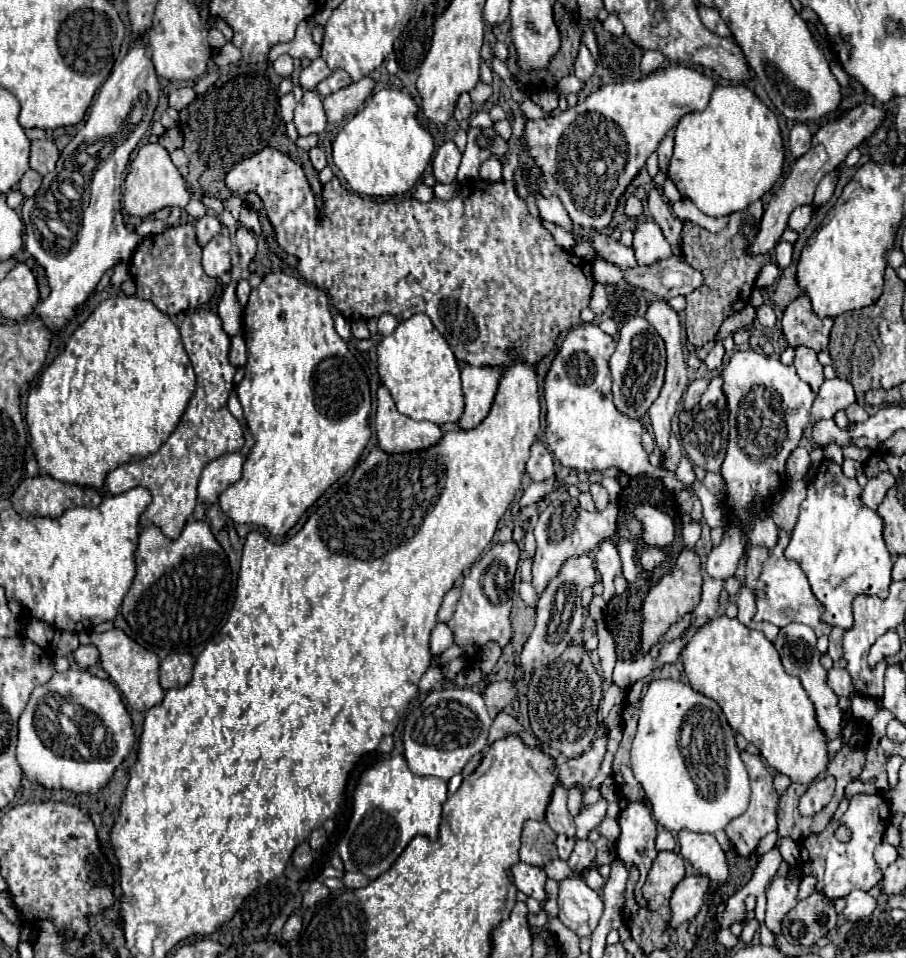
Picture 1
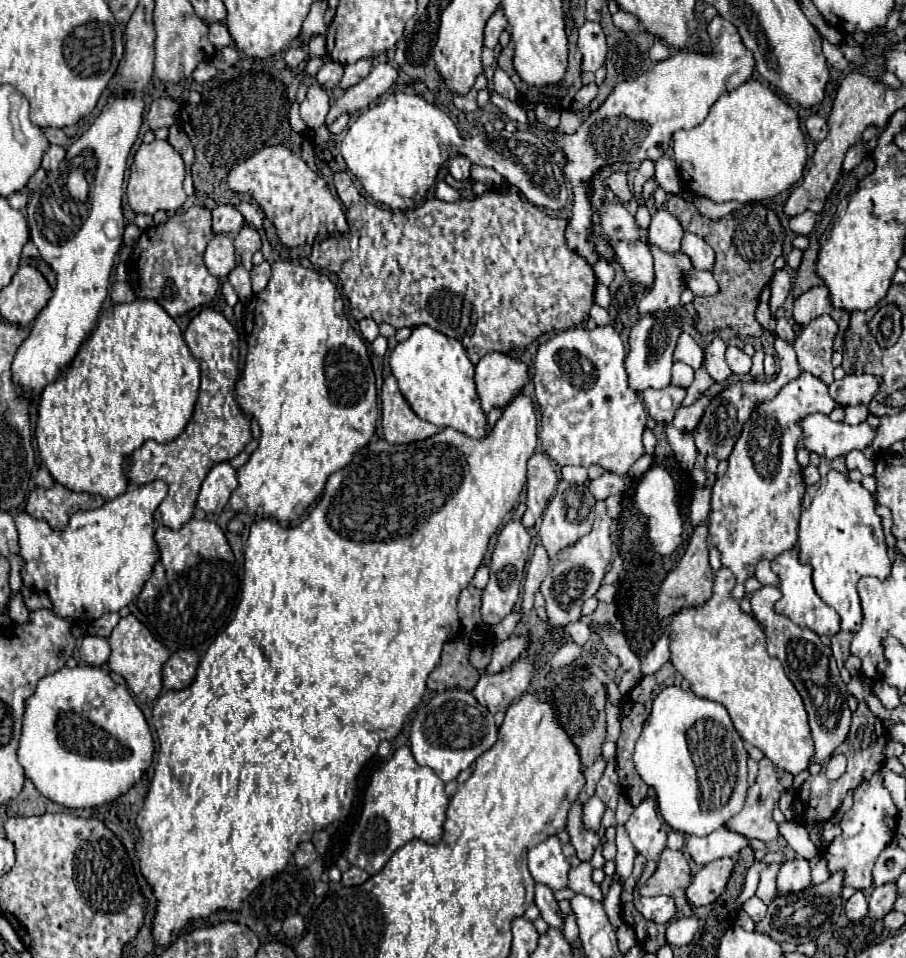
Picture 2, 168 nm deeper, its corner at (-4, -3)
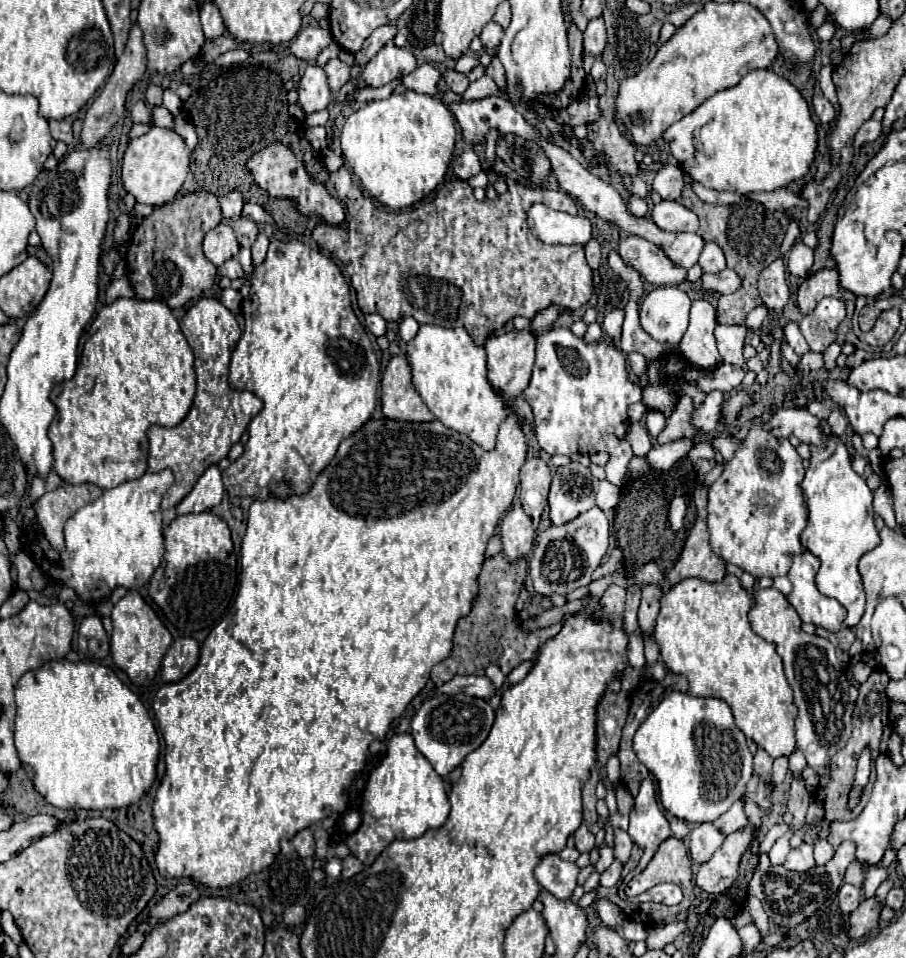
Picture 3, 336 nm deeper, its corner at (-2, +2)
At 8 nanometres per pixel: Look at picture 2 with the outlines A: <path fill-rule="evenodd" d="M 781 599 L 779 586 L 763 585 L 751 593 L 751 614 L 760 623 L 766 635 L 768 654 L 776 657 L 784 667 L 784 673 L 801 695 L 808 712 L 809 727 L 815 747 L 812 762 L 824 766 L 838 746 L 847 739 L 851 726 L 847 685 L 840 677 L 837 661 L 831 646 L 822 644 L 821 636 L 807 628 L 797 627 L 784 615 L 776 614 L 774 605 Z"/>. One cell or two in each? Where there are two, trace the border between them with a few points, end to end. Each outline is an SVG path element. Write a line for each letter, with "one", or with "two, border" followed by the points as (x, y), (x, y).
A: one

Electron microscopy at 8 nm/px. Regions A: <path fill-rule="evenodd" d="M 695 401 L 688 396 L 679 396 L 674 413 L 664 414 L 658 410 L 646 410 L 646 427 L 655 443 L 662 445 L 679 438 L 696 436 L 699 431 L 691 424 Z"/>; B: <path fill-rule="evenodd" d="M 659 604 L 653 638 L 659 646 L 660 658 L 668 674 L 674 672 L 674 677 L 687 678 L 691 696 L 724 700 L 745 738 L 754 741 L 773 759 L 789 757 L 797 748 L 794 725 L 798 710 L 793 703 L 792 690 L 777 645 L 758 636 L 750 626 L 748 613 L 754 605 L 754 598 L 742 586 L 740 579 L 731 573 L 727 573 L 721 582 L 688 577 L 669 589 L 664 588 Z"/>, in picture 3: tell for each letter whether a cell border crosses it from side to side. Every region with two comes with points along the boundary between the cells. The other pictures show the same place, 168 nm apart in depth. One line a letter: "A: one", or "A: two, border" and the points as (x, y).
A: two, border (669, 415), (666, 425), (654, 440)
B: one

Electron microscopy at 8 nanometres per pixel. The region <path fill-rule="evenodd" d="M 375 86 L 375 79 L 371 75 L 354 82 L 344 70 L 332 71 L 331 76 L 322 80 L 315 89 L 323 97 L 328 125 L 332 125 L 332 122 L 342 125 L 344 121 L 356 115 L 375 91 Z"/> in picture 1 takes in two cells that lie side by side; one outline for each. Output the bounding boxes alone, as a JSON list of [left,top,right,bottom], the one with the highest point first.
[[315,69,352,97],[323,75,375,125]]

